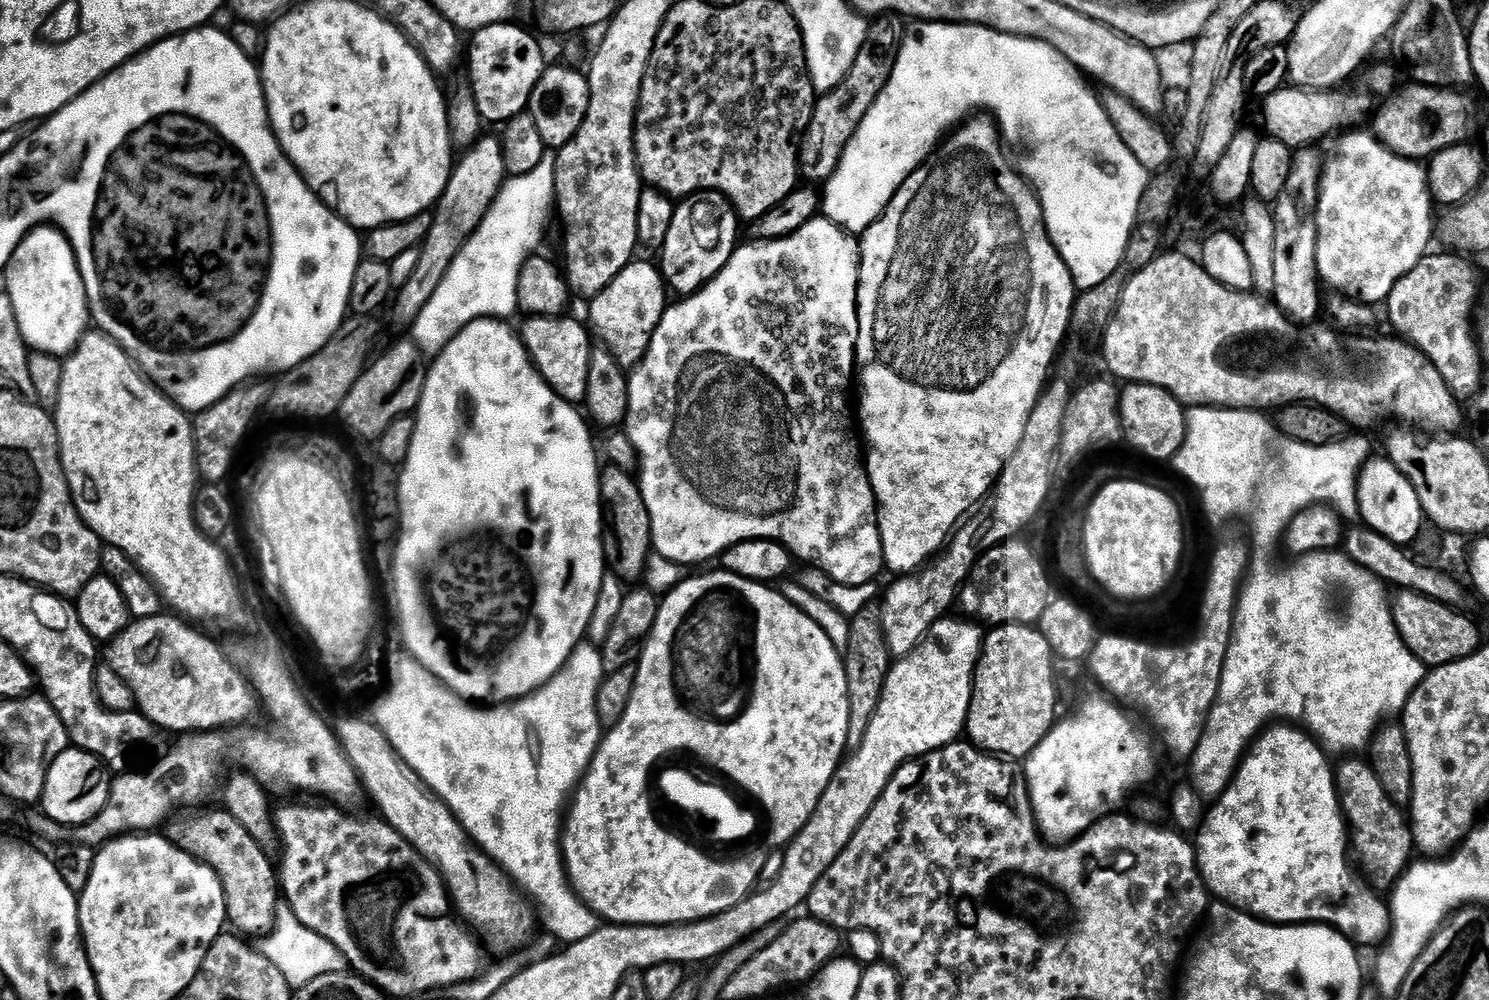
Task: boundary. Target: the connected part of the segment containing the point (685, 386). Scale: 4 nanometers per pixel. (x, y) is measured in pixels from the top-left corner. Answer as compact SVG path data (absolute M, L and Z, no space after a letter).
M817 218L806 222L806 226L802 226L794 234L789 236L780 236L777 240L757 239L756 244L741 243L737 247L736 253L730 258L730 262L726 262L723 270L716 275L706 287L695 292L693 296L686 296L677 299L675 302L669 303L664 309L662 318L658 322L658 330L654 330L654 338L650 342L650 346L646 350L644 359L631 369L628 377L628 393L630 394L630 402L628 403L628 418L626 421L626 431L630 442L634 442L636 454L638 457L638 481L640 484L642 496L645 498L646 508L650 514L650 524L652 526L652 547L654 552L662 555L663 558L669 559L670 562L681 566L687 564L704 564L707 560L723 557L728 549L733 548L735 544L741 544L747 540L778 540L781 544L800 556L804 560L813 560L815 567L821 572L827 572L832 580L837 580L843 584L850 586L862 586L863 584L873 583L877 579L876 575L880 571L885 571L884 563L884 546L882 544L882 534L880 533L880 522L878 519L878 505L876 503L876 495L872 489L872 479L868 476L868 469L865 464L866 452L862 447L862 436L858 431L858 416L854 411L854 377L858 372L856 363L856 347L860 341L860 240L855 235L849 234L835 224L833 220L827 218Z

